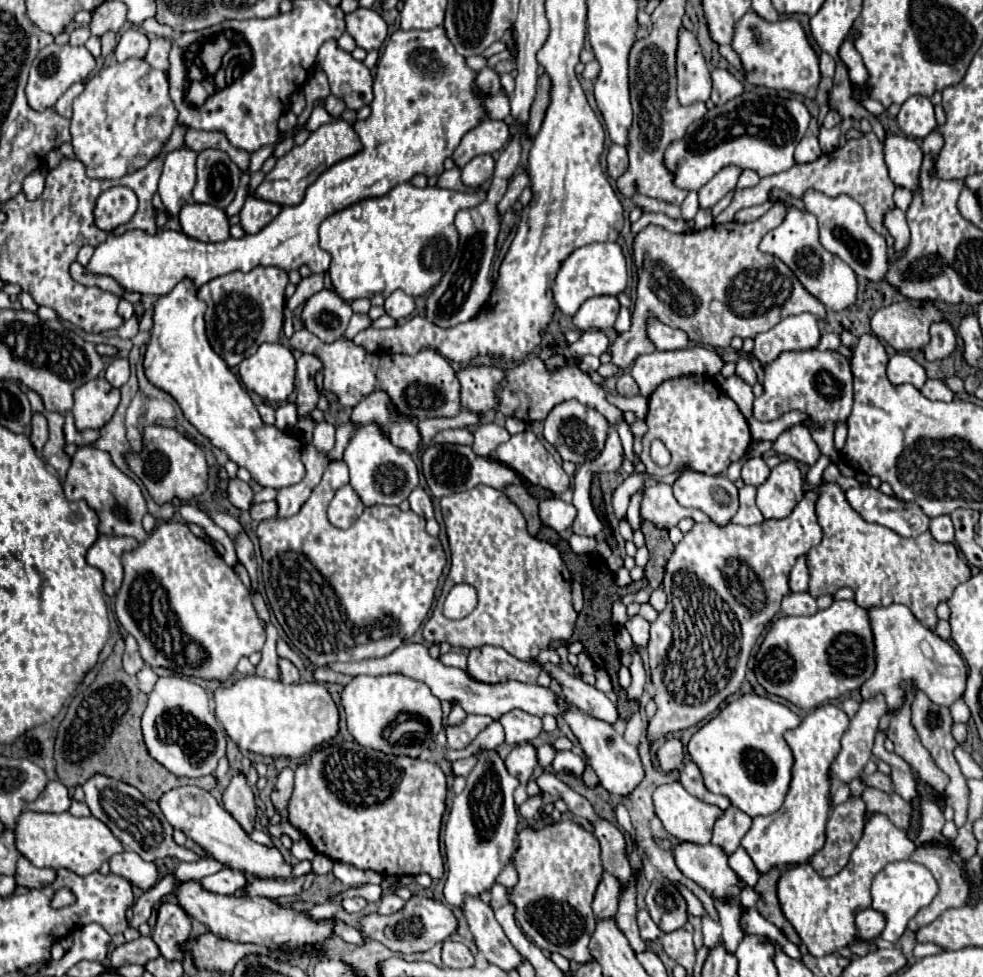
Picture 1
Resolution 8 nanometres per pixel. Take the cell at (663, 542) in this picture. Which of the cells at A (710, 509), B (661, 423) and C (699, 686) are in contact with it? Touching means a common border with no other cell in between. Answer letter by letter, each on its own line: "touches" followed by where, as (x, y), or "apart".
A: apart
B: apart
C: touches (665, 566)

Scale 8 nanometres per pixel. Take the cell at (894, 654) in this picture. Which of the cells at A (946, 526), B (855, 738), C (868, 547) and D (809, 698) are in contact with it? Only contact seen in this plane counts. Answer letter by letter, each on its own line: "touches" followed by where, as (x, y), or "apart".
A: apart
B: touches (884, 707)
C: touches (910, 611)
D: touches (873, 647)

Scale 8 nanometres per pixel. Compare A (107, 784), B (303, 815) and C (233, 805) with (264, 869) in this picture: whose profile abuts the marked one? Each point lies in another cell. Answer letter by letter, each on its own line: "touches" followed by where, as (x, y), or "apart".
A: touches (164, 816)
B: apart
C: touches (234, 818)

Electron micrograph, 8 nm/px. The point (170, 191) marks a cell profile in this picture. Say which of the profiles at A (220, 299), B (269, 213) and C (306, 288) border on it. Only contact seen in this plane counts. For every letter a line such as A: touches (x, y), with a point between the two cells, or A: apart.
A: apart
B: apart
C: apart

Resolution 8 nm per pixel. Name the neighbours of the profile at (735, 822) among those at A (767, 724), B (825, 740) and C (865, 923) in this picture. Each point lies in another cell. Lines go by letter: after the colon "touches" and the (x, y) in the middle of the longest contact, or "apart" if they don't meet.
A: touches (741, 811)
B: touches (746, 832)
C: apart

